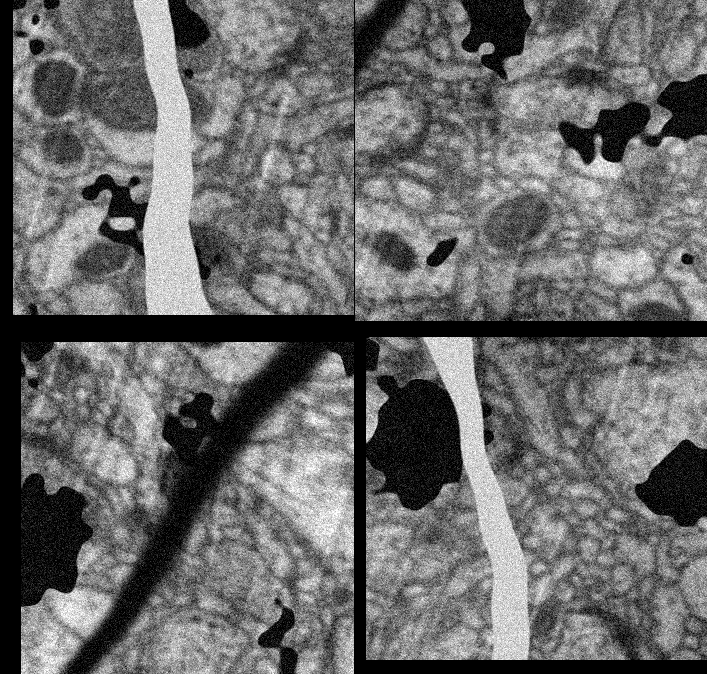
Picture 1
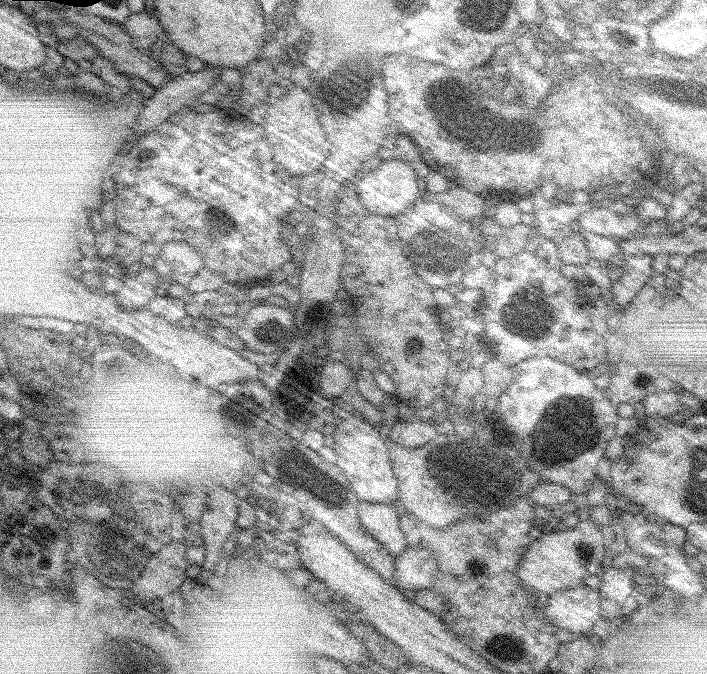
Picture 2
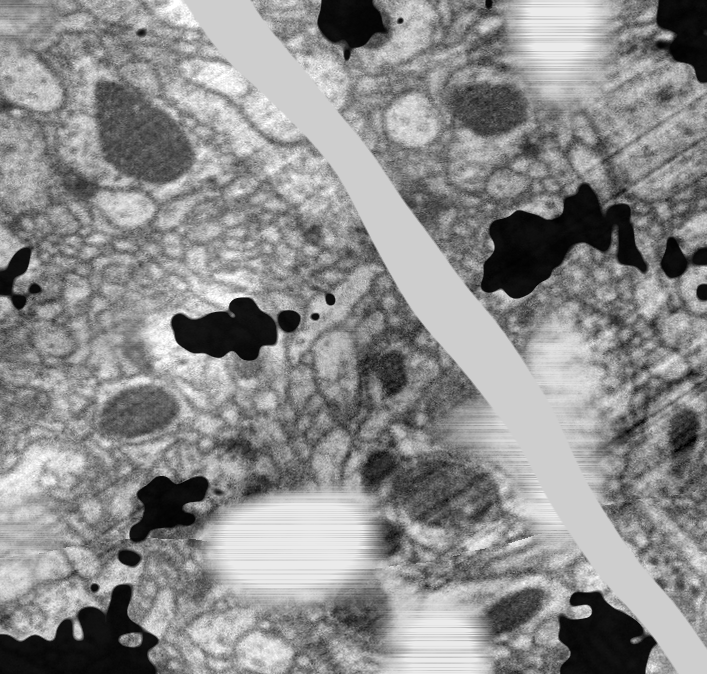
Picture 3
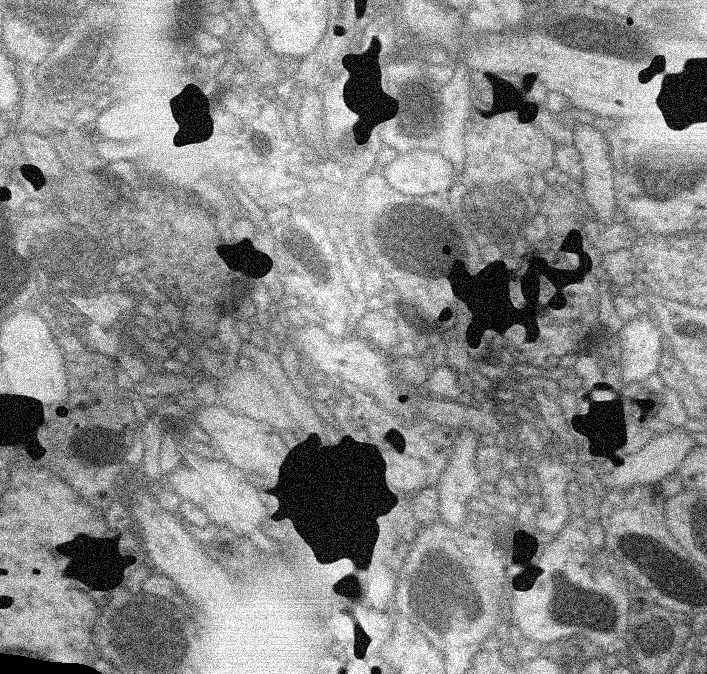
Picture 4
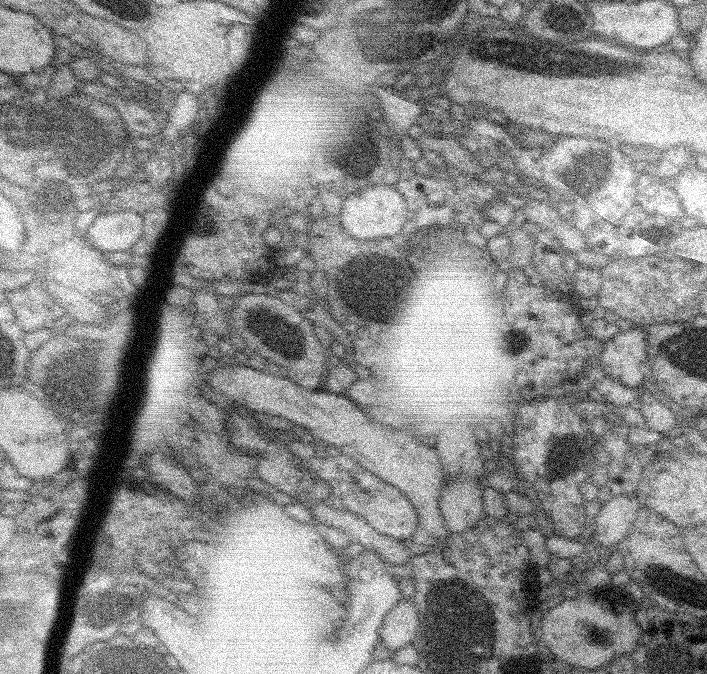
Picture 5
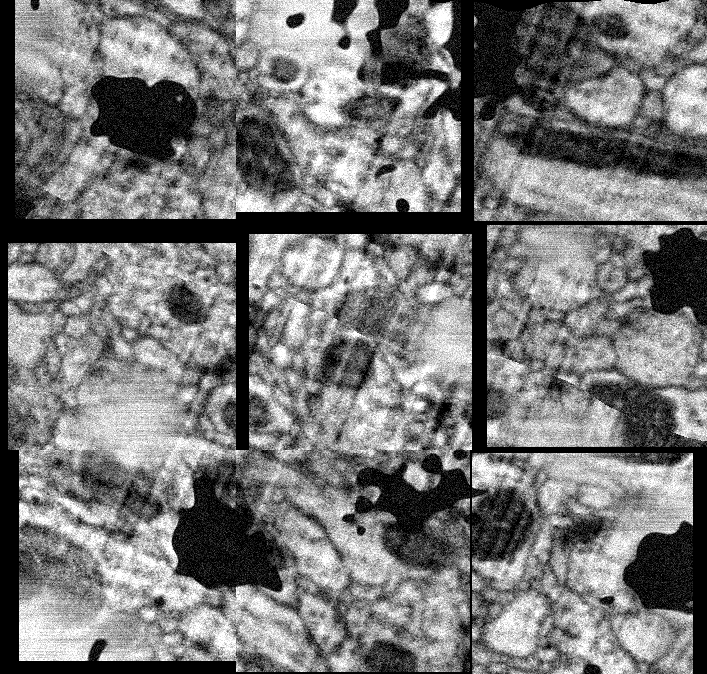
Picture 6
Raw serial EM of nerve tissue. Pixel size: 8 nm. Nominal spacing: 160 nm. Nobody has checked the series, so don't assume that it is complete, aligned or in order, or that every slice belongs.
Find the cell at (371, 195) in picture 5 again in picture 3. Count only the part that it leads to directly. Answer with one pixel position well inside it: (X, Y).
(412, 122)

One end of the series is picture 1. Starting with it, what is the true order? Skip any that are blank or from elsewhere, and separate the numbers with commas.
1, 3, 2, 6, 5, 4

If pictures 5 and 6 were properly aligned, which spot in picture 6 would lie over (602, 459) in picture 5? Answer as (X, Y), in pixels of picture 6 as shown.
(529, 539)

